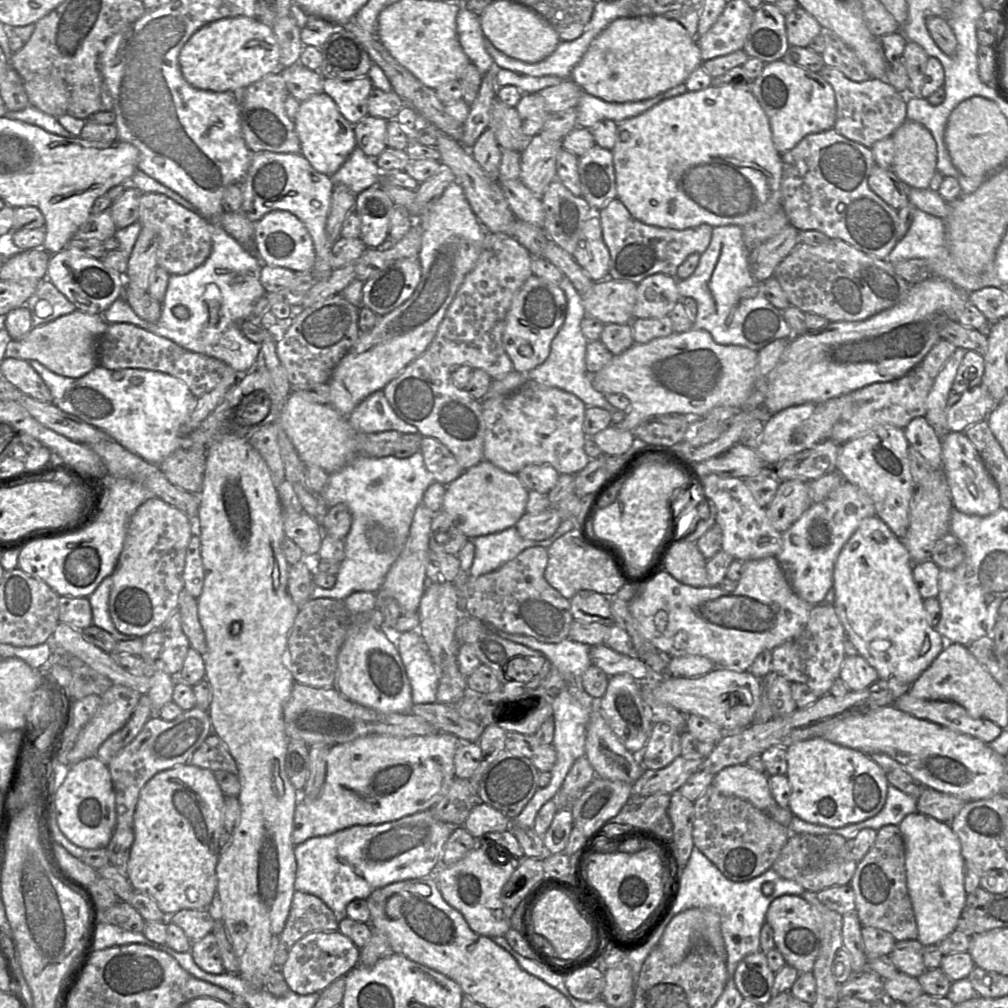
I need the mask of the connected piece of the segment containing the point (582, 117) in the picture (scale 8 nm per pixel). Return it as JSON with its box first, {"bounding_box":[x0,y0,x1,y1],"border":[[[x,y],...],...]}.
{"bounding_box":[576,83,687,129],"border":[[[683,83],[653,98],[624,103],[606,102],[584,91],[576,106],[577,126],[592,129],[597,122],[604,119],[620,123],[642,114],[665,99],[684,94],[687,91],[685,83]]]}

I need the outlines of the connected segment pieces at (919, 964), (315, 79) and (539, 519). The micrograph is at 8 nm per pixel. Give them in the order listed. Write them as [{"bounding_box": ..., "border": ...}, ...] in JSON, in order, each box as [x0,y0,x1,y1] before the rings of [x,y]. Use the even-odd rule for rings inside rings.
[{"bounding_box":[888,939,927,978],"border":[[[917,939],[896,941],[888,957],[900,973],[917,978],[927,970],[923,961],[923,948]]]},{"bounding_box":[281,63,324,102],"border":[[[301,63],[281,68],[281,74],[285,80],[290,95],[296,98],[299,102],[303,102],[313,95],[324,92],[324,77],[319,71],[313,71]]]},{"bounding_box":[515,507,562,540],"border":[[[549,507],[538,514],[525,513],[515,528],[523,539],[546,540],[555,533],[562,521],[557,508]]]}]

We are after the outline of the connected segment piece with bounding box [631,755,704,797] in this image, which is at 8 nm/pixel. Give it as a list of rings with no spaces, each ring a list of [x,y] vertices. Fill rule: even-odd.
[[[680,755],[662,769],[646,769],[642,776],[633,784],[631,796],[671,795],[692,775],[701,770],[703,760],[686,759]]]

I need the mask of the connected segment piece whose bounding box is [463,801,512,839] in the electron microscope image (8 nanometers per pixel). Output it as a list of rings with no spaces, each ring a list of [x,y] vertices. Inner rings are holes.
[[[480,801],[472,809],[463,826],[478,839],[486,833],[509,830],[511,822],[504,813]]]

